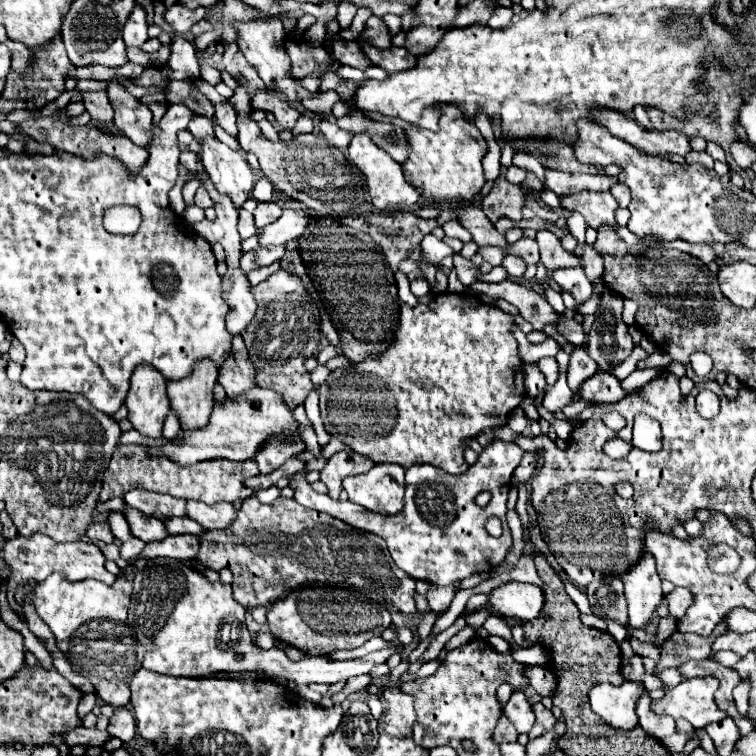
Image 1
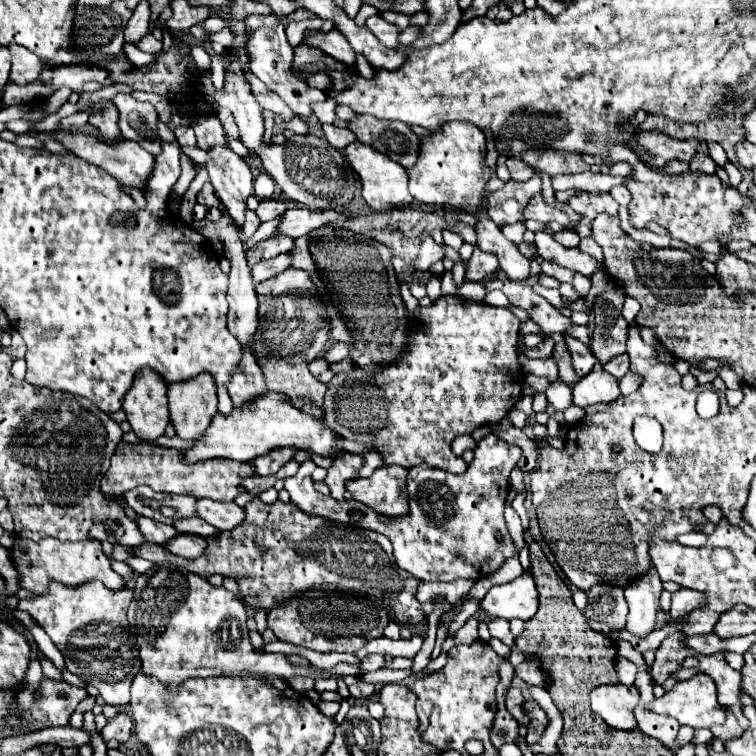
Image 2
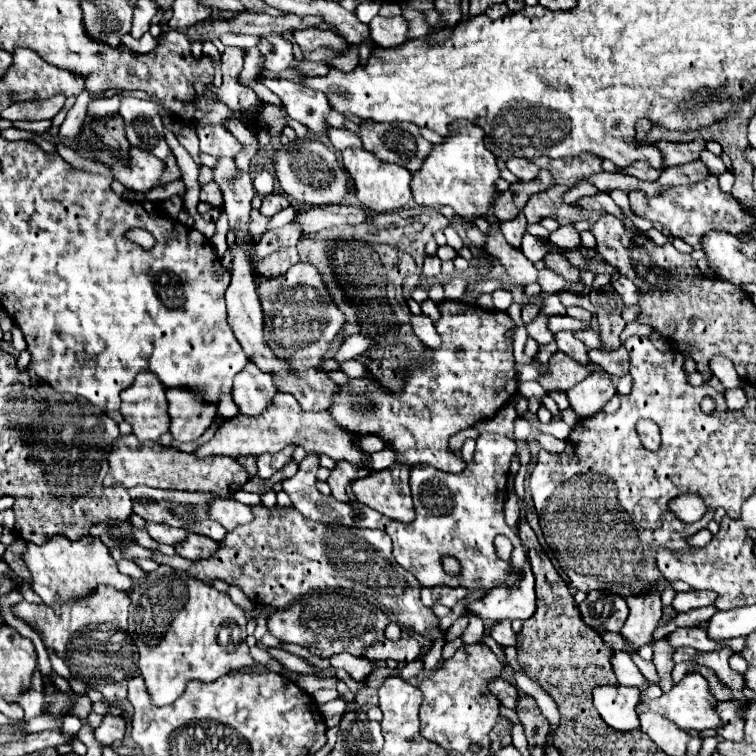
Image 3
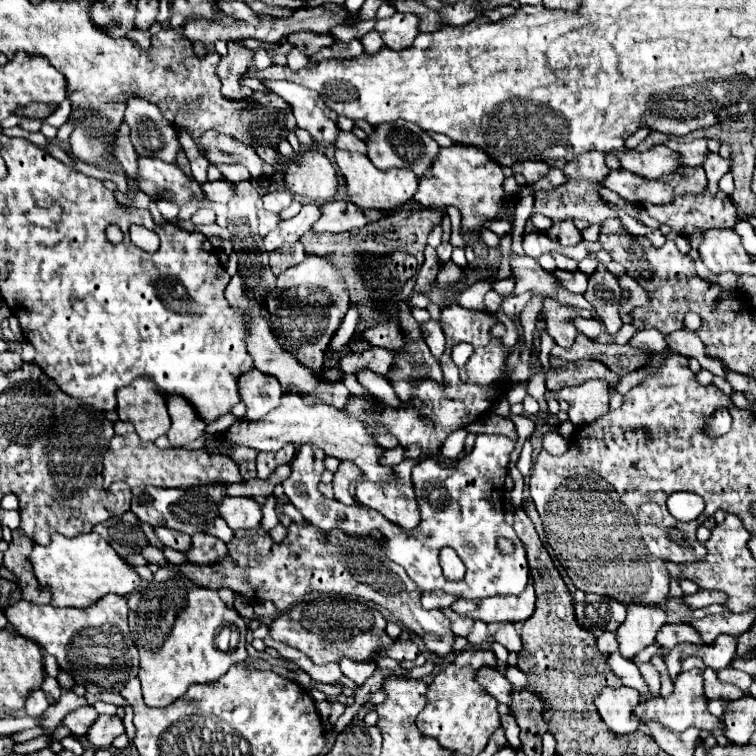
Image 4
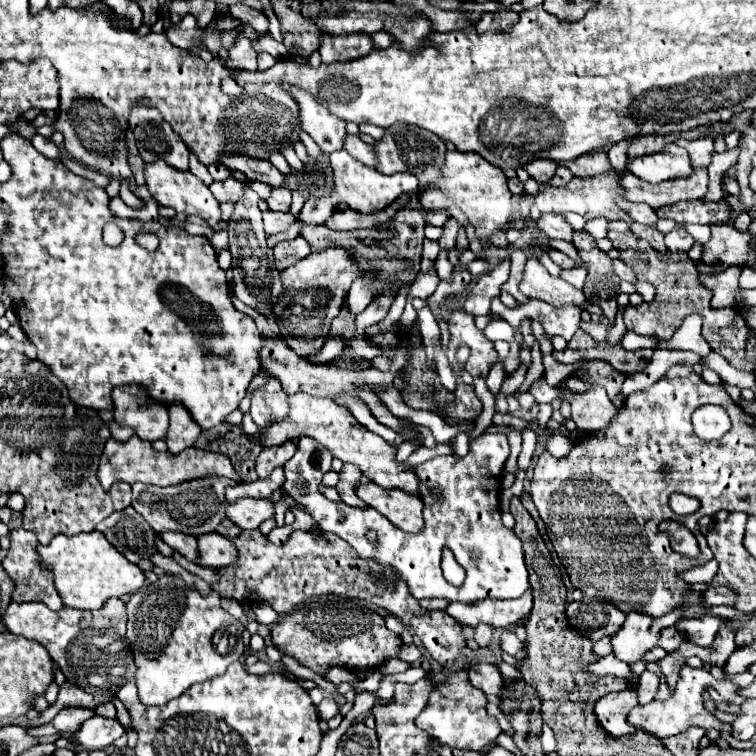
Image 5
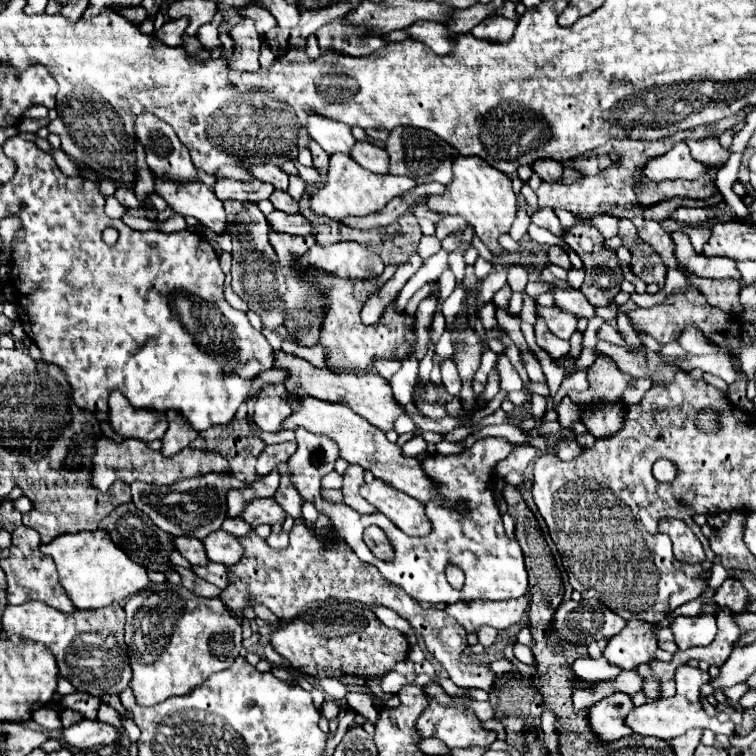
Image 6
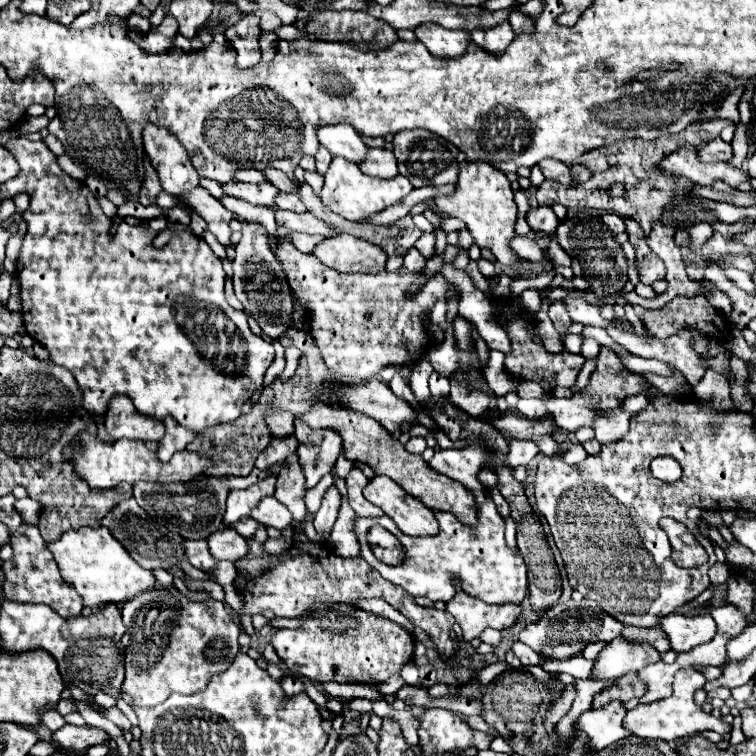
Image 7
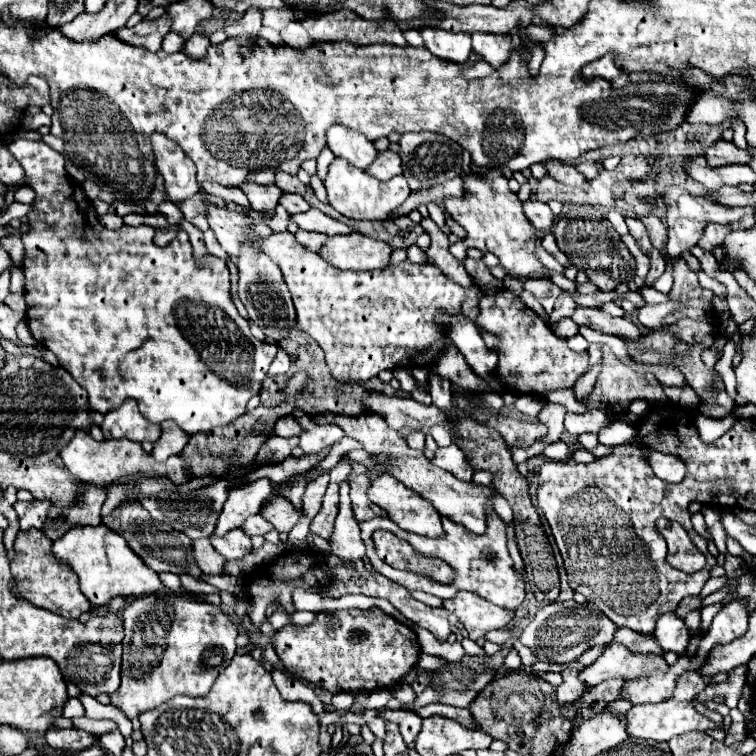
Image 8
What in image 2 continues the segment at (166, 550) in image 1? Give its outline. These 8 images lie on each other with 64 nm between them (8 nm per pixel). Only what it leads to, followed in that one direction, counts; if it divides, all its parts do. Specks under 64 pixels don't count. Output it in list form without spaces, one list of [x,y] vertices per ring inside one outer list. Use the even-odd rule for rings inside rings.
[[[180,534],[176,540],[170,540],[164,546],[168,548],[168,552],[172,552],[176,556],[198,558],[198,556],[202,556],[202,550],[208,546],[208,540],[204,536],[196,536],[196,534]]]

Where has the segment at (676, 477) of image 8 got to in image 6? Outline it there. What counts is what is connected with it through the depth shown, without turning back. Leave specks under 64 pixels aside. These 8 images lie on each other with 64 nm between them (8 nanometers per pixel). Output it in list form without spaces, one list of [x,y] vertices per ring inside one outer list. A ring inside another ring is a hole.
[[[662,458],[662,460],[658,460],[656,466],[652,468],[652,474],[654,474],[660,482],[672,482],[672,480],[676,478],[676,466],[674,466],[670,460]]]

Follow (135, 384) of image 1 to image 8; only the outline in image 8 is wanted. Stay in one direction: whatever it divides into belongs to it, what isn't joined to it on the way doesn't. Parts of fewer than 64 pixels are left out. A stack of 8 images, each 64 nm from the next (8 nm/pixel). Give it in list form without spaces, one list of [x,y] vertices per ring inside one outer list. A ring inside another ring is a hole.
[[[126,400],[120,408],[108,412],[100,428],[106,438],[126,438],[132,442],[156,442],[160,438],[160,426],[144,420],[134,400]]]

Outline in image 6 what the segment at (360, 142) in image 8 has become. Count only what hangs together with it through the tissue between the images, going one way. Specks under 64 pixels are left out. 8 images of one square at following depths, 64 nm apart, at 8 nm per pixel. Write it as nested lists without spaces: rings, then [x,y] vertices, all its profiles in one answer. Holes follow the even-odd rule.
[[[312,116],[312,120],[308,120],[308,132],[328,154],[350,154],[356,144],[356,138],[352,136],[352,128],[348,124],[324,120],[322,116]]]

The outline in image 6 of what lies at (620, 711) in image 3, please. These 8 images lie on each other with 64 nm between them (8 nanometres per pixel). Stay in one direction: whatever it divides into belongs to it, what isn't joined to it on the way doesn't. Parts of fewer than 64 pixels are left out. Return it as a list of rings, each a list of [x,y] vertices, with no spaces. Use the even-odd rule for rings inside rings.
[[[624,692],[606,696],[588,710],[588,726],[600,744],[608,744],[622,736],[630,736],[632,730],[624,724],[624,716],[632,710],[632,700]]]

